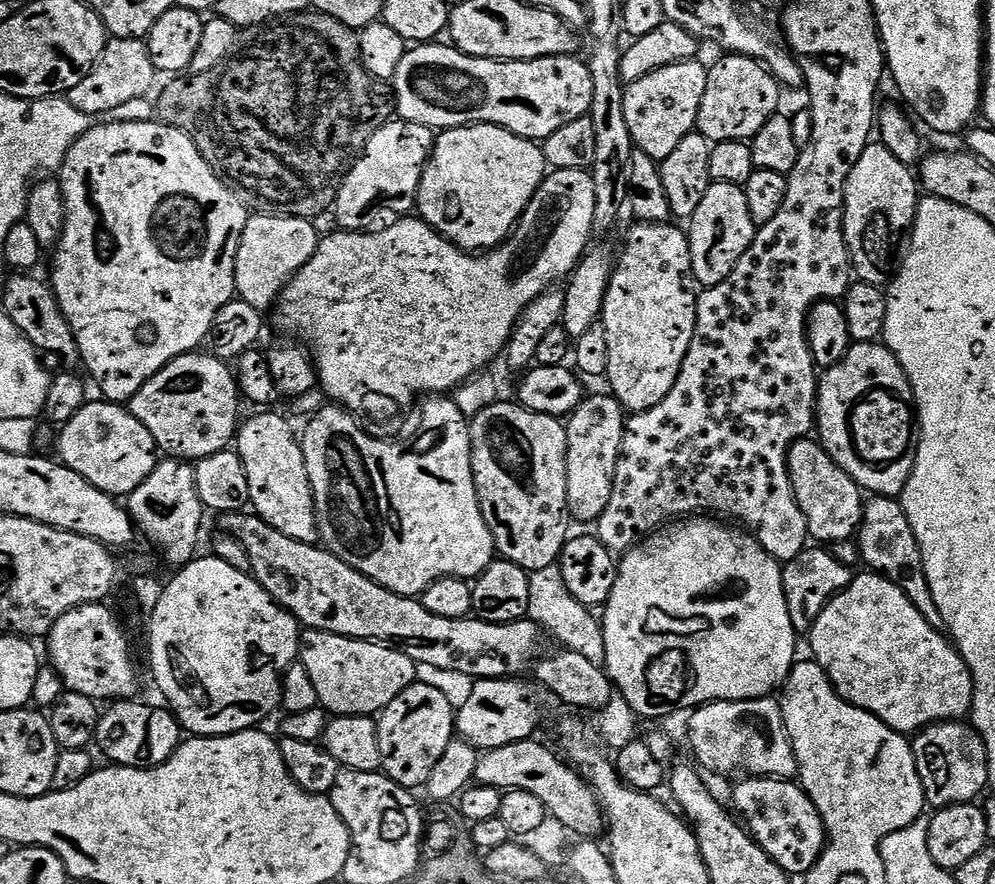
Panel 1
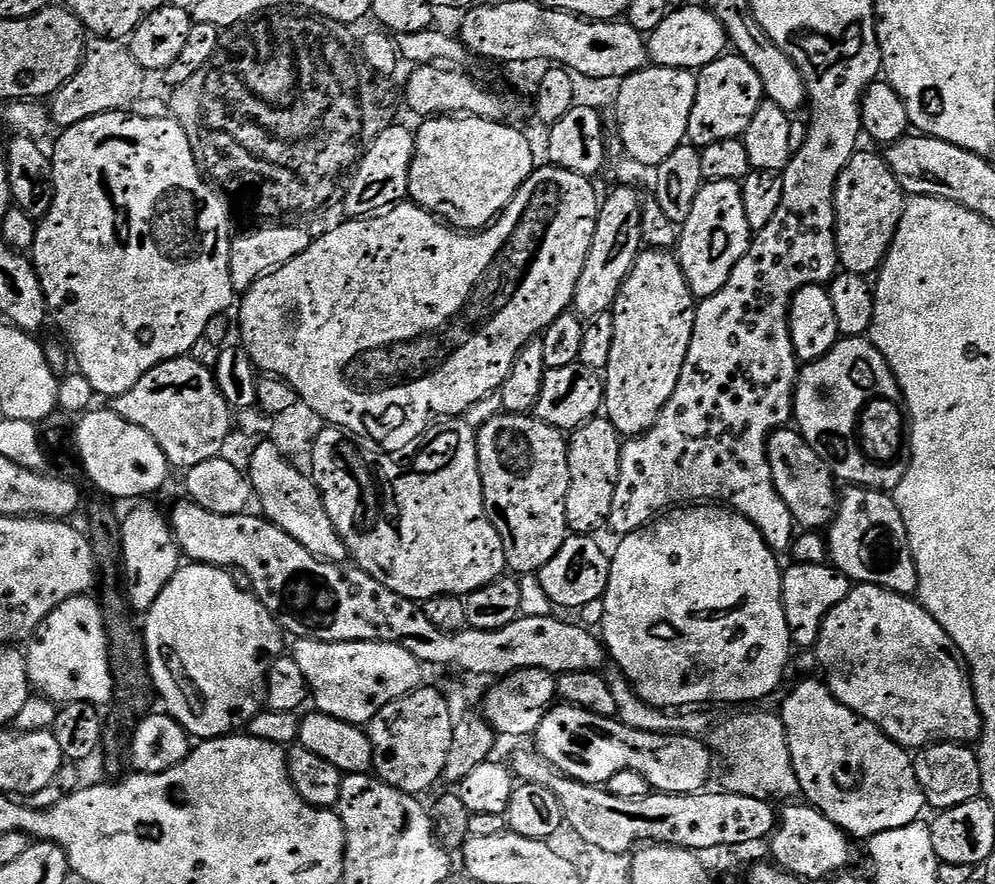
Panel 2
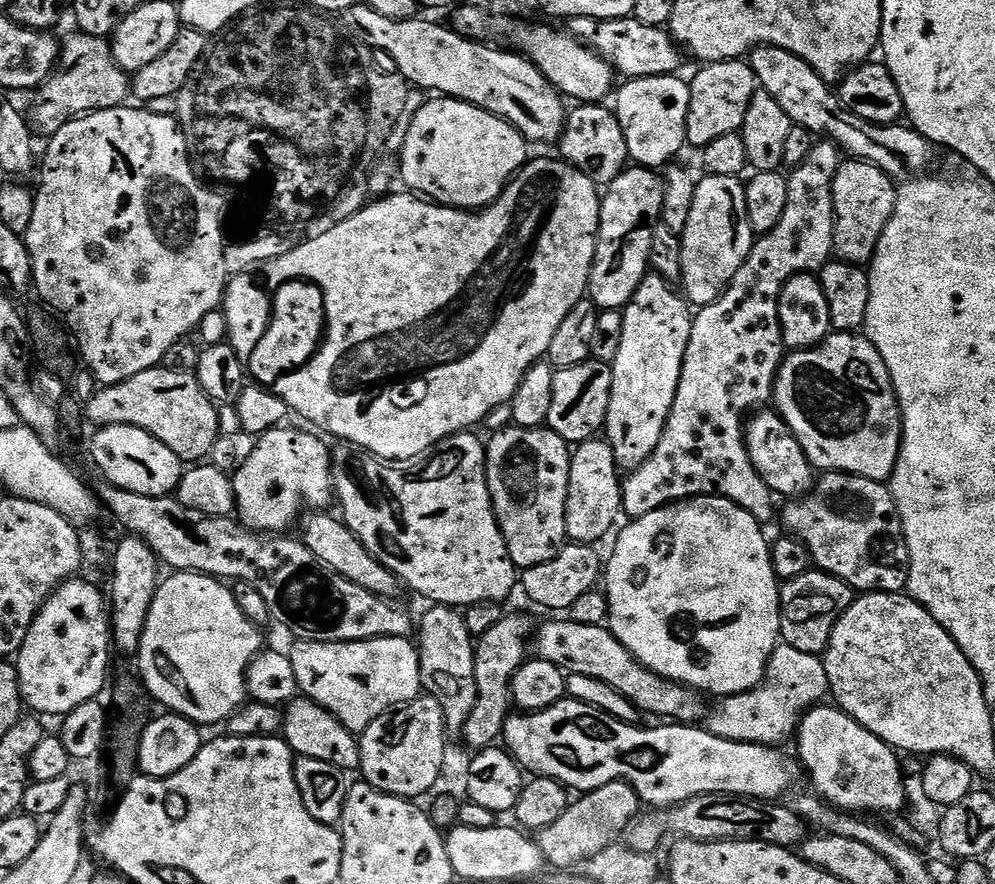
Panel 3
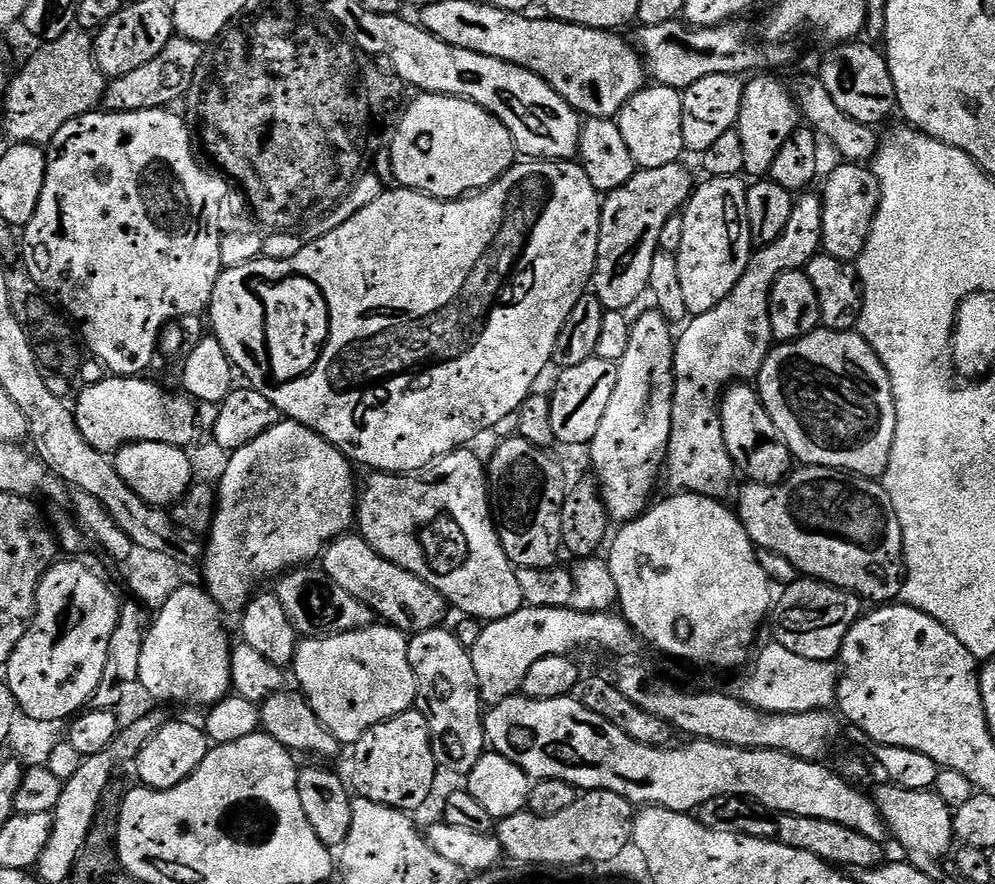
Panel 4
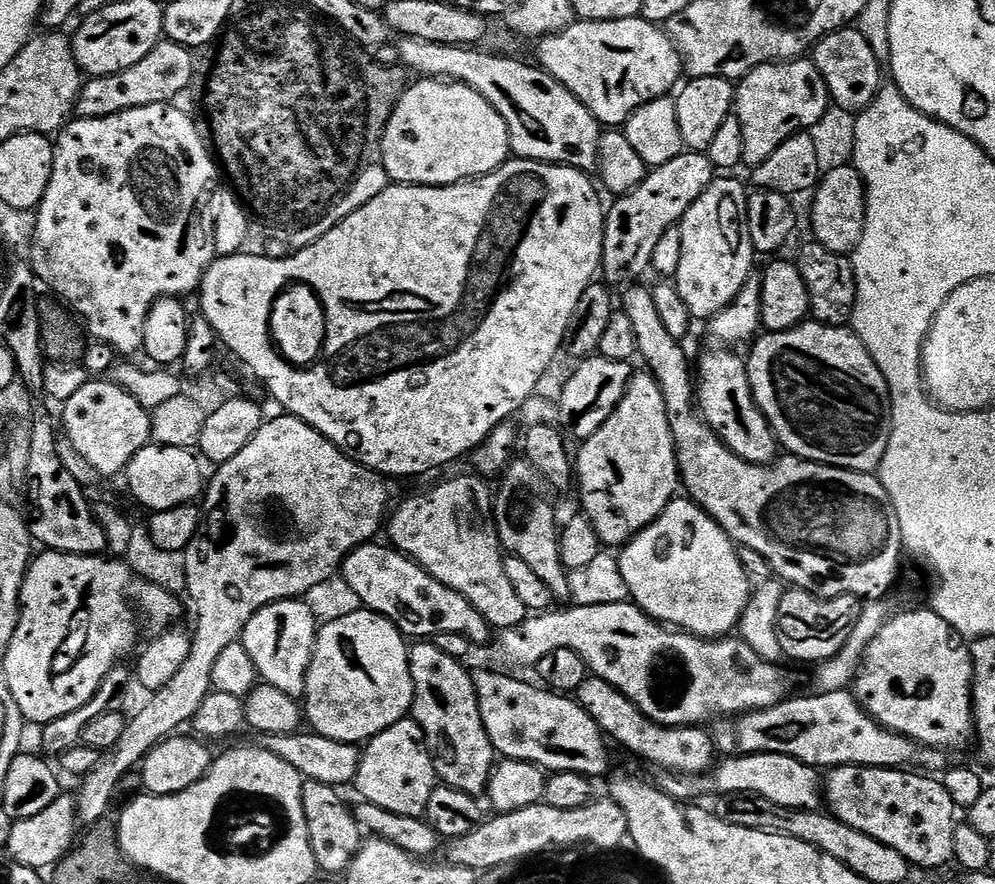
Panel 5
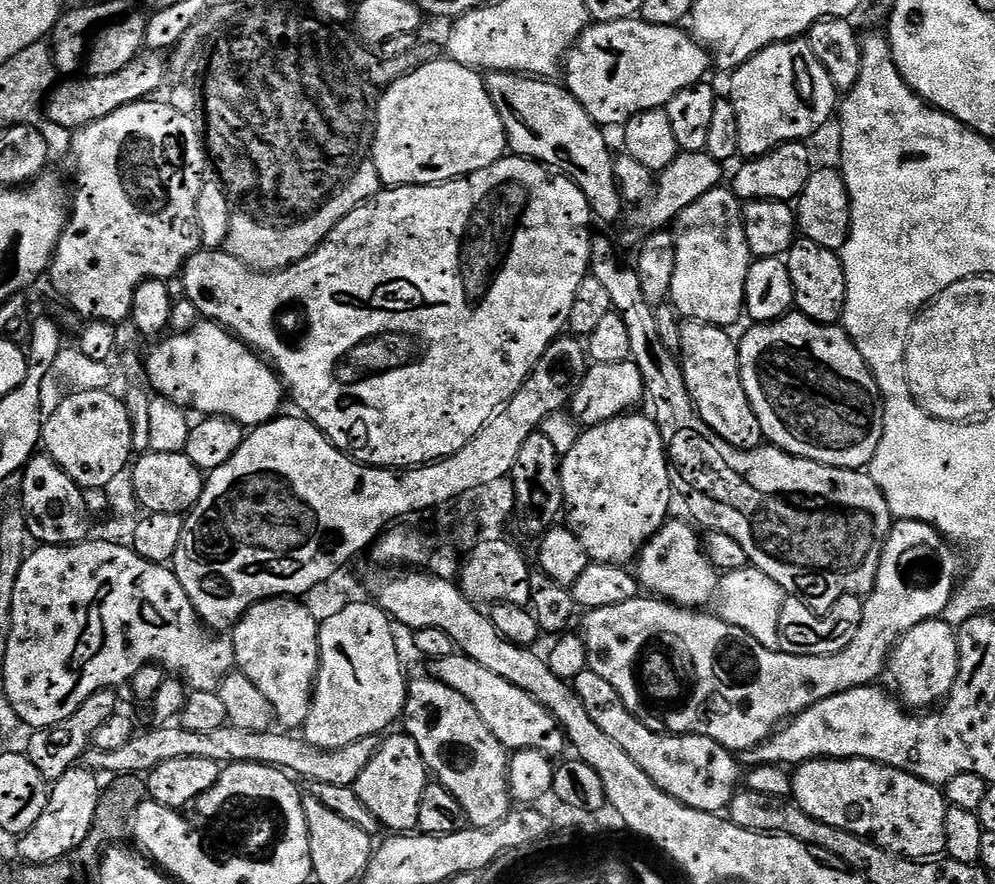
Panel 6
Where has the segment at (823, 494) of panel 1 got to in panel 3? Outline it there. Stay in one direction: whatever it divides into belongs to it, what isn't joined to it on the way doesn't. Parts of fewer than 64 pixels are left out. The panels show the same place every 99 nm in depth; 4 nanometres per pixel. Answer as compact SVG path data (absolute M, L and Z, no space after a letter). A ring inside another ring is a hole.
M757 411L744 425L744 445L750 454L750 462L754 470L758 470L762 482L766 482L766 486L777 497L799 498L812 491L814 487L812 463L806 458L800 439L789 430L787 422L779 412Z

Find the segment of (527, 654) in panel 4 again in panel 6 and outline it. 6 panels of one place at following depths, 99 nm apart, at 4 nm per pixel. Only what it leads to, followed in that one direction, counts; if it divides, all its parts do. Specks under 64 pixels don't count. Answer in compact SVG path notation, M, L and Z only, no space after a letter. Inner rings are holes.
M896 520L893 523L891 534L888 535L888 540L884 543L884 553L880 555L876 585L872 587L871 592L868 593L864 600L862 622L858 626L850 646L846 646L840 652L835 652L829 656L799 656L798 654L786 654L779 650L766 649L761 642L755 641L746 630L731 625L730 622L722 620L719 615L707 616L707 611L682 608L679 604L673 604L659 598L648 598L652 600L637 598L628 602L622 602L621 605L594 609L585 615L582 635L584 637L584 645L586 646L586 654L588 655L588 668L594 674L598 674L598 678L606 678L606 682L610 682L610 686L614 686L614 690L618 690L618 698L622 698L626 710L630 710L630 714L634 714L646 726L650 726L650 730L666 732L677 736L705 736L714 742L718 742L733 754L743 754L749 752L754 746L761 744L763 740L767 740L781 724L791 720L799 712L805 712L810 706L814 706L826 698L834 698L834 694L842 694L846 690L867 688L875 685L879 681L876 679L883 672L885 675L886 669L890 664L892 649L896 647L896 643L907 632L914 630L914 626L918 626L927 620L943 617L946 606L950 602L950 598L956 593L958 581L962 576L960 560L956 557L955 550L957 551L945 537L941 536L929 524L923 524L917 520Z

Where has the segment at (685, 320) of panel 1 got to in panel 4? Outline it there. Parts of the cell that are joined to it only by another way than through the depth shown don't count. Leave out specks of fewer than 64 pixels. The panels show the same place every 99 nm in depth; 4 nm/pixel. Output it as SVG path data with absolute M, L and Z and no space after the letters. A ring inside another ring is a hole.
M649 310L632 320L630 346L626 346L626 354L618 362L618 386L614 386L610 406L606 406L606 414L602 414L598 434L594 434L590 445L600 496L603 497L604 504L608 507L608 515L613 521L627 522L635 520L637 516L643 516L653 499L651 496L656 488L656 479L659 476L661 479L662 469L668 458L668 443L672 429L672 399L676 389L676 374L672 367L675 357L674 328L662 313Z

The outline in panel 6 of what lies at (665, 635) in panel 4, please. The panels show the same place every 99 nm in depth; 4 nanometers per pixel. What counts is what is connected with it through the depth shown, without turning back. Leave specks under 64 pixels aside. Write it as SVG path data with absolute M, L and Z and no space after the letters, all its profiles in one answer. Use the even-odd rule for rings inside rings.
M669 519L663 524L654 534L652 541L641 550L638 557L639 564L639 583L645 589L648 587L652 591L649 593L655 594L659 599L669 601L673 604L679 604L682 608L690 608L693 610L703 609L705 606L708 606L704 604L710 602L712 604L717 599L717 591L722 577L721 573L712 565L707 552L703 549L701 533L688 520Z

